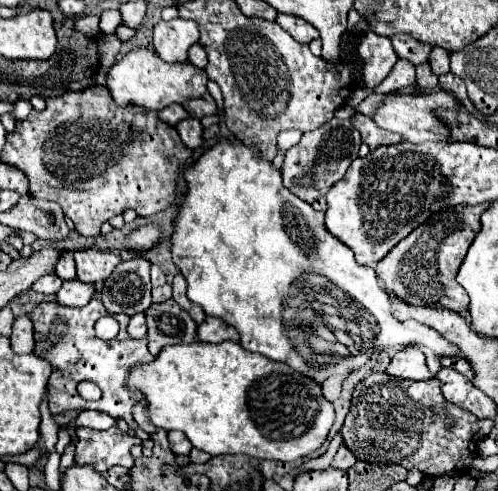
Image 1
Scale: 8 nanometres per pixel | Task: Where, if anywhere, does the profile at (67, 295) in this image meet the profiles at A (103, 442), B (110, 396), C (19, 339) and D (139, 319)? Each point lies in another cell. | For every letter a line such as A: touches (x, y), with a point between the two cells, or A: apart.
A: apart
B: touches (77, 306)
C: apart
D: apart

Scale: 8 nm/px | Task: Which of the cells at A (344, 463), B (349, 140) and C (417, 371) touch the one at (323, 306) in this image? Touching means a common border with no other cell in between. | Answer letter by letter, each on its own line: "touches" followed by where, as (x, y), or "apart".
A: apart
B: touches (291, 190)
C: touches (423, 354)

